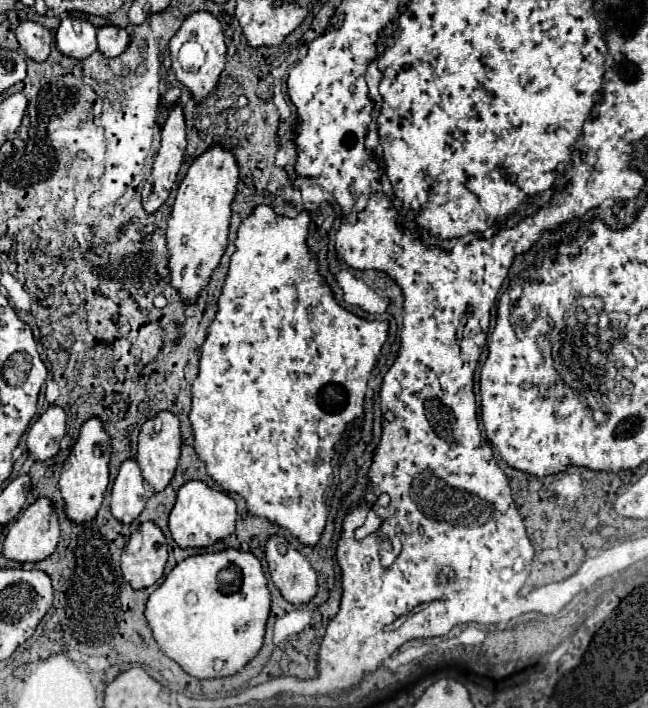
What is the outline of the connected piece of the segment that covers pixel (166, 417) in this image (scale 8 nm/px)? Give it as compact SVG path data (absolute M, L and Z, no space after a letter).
M169 411L157 413L153 419L149 419L141 427L137 463L139 463L143 479L153 487L153 491L163 491L173 479L175 467L179 461L179 449L181 449L181 431L179 431L179 419L173 413Z

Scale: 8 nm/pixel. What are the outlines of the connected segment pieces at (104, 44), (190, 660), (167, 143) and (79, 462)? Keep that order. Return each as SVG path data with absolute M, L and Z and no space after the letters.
M105 25L97 29L97 41L99 41L99 51L105 57L119 57L129 43L129 33L121 27Z
M225 549L219 553L187 557L177 567L173 567L163 585L151 593L145 609L145 619L153 631L159 649L167 657L177 661L191 677L203 681L231 677L239 673L259 653L263 645L265 623L269 617L269 605L271 595L259 559L249 551Z
M177 105L161 133L161 149L155 157L153 171L143 187L143 209L147 213L155 213L169 197L171 187L177 181L177 173L181 169L185 155L185 119L183 111Z
M97 417L85 421L73 451L67 457L67 465L63 465L59 475L59 491L65 501L63 511L67 519L71 519L73 523L85 523L95 519L109 485L109 455L111 455L111 439L103 431L101 421Z

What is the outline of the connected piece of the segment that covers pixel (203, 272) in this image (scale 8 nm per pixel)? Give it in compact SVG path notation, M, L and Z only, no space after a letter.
M215 145L203 155L199 155L183 177L171 217L167 221L167 251L169 251L169 277L171 287L179 291L179 297L193 303L203 287L209 283L213 269L219 265L229 235L231 201L237 193L237 161L231 151Z

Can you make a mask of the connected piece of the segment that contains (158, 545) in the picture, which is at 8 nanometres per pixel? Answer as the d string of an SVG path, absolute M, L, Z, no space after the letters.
M147 521L139 527L139 533L143 537L141 549L133 555L121 555L123 579L133 589L145 589L157 583L167 563L167 539L161 529L155 523Z

